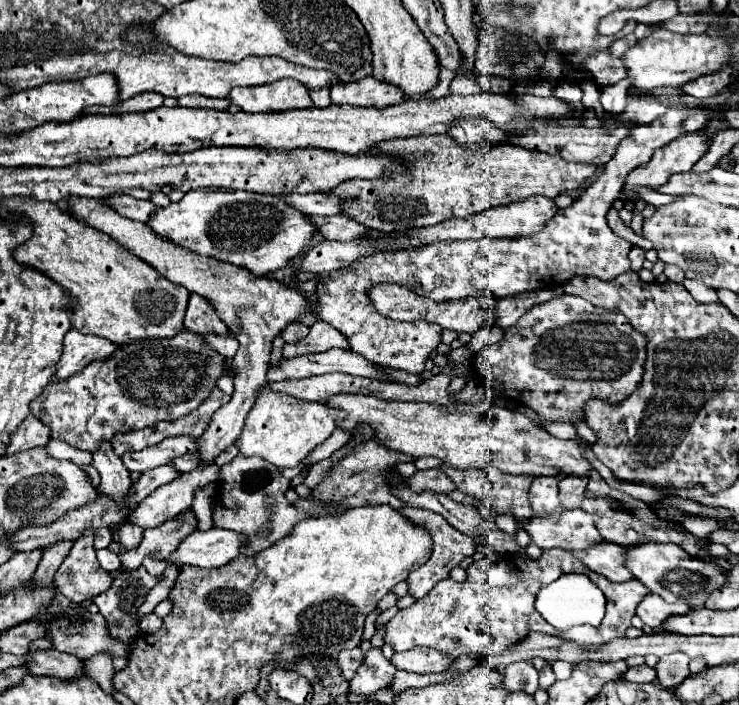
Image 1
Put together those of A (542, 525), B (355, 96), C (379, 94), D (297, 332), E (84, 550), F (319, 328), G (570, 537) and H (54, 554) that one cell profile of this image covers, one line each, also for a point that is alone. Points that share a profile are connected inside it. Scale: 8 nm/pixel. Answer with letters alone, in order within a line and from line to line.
A G
B C
D
E
F
H

